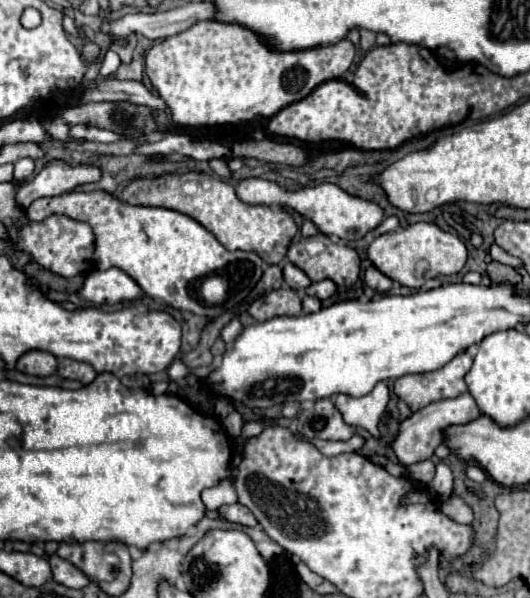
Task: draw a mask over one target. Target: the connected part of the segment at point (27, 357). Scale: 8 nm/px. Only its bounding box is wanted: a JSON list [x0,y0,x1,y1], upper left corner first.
[17,351,57,377]

